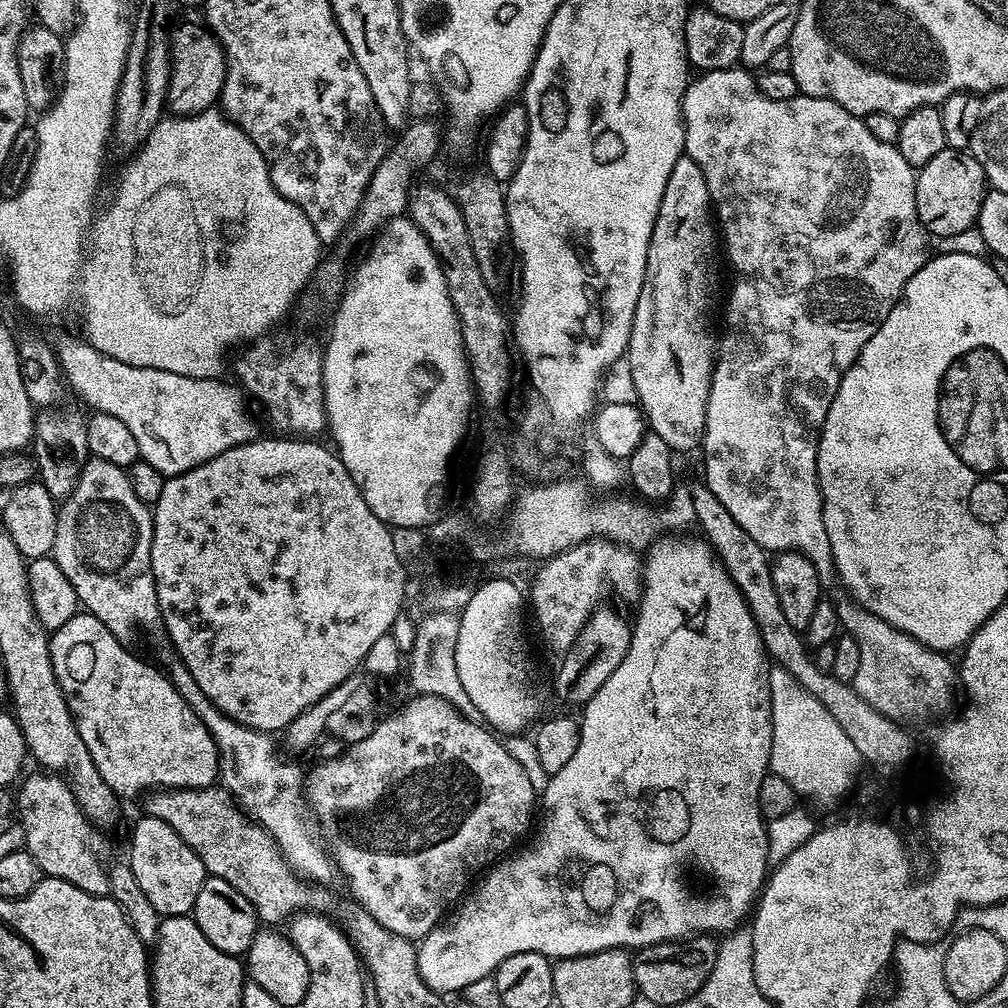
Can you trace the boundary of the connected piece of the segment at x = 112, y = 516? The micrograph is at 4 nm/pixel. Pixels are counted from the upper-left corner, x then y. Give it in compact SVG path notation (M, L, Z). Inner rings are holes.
M92 456L80 472L80 477L76 479L76 485L68 496L63 497L59 505L57 516L57 537L51 555L62 566L62 574L70 578L70 586L74 586L77 601L82 605L83 611L89 612L98 622L110 630L120 639L121 644L128 646L131 640L148 640L152 647L155 663L159 665L169 682L182 694L182 698L198 714L198 718L210 730L210 734L216 743L218 758L220 759L219 783L227 788L235 796L236 801L256 823L261 824L264 829L274 838L274 842L280 847L280 852L288 860L289 864L296 869L302 876L314 882L324 882L328 875L333 875L334 868L326 855L325 849L316 845L316 840L312 837L312 832L308 829L308 824L304 821L302 806L302 772L292 764L280 760L272 746L273 737L266 732L259 732L253 728L247 728L241 724L236 724L194 682L194 674L186 670L182 658L166 643L166 633L164 630L164 619L160 616L158 606L158 594L156 593L156 583L152 573L152 559L150 550L152 549L152 513L153 509L134 494L134 486L130 486L130 478L125 469L114 466L114 462L106 462L102 458Z

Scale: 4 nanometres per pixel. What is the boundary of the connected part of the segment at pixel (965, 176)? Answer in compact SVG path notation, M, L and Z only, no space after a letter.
M944 148L916 172L916 209L924 231L936 236L960 236L980 219L982 202L990 185L984 168L962 148Z

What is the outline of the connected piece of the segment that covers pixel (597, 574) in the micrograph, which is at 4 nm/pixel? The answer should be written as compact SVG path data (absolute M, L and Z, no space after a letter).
M593 538L587 540L587 542L582 542L579 545L572 547L568 551L564 551L556 556L553 556L553 558L547 559L541 566L543 567L539 570L538 574L535 576L531 590L528 590L528 598L530 601L531 611L533 608L536 620L538 622L538 626L545 640L552 647L558 649L558 652L565 651L576 640L576 636L580 632L581 626L584 625L585 622L588 620L590 612L595 607L595 604L599 601L597 600L597 598L606 582L610 582L611 586L618 593L624 596L632 596L632 597L635 597L639 593L639 589L642 584L642 564L641 561L639 560L639 557L633 551L625 547L618 546L605 538Z

